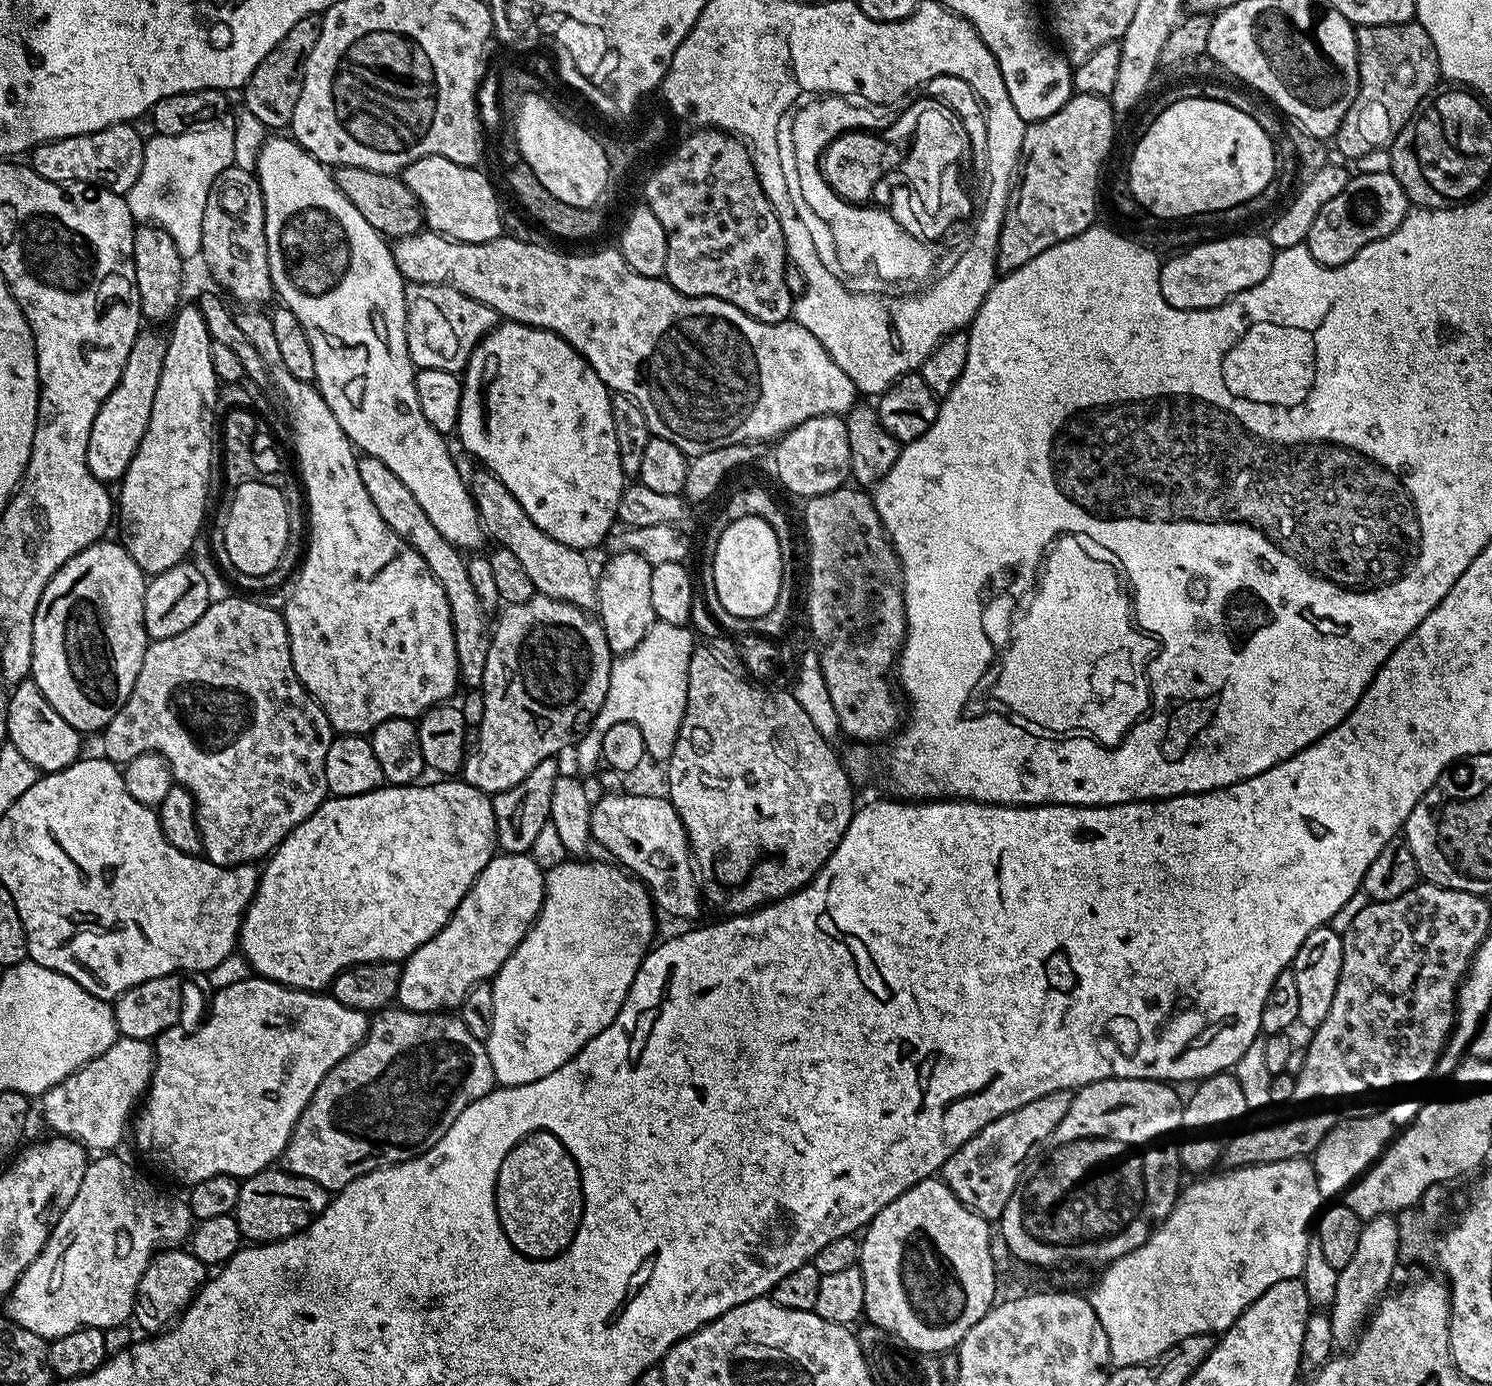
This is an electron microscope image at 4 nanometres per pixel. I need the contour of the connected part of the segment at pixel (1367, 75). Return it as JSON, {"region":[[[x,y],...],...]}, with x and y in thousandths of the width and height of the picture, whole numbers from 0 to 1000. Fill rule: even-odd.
{"region":[[[950,16],[911,18],[909,35],[912,64],[908,71],[908,76],[902,79],[902,85],[899,85],[899,91],[897,91],[894,99],[896,108],[903,117],[913,114],[913,111],[918,111],[918,108],[932,105],[942,88],[945,88],[950,76],[963,63],[962,58],[966,57],[964,36],[961,36],[958,25],[956,25]]]}

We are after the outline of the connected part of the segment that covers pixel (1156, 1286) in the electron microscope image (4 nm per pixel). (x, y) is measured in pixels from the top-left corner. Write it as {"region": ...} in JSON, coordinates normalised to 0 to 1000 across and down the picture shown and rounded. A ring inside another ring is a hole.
{"region":[[[868,834],[864,837],[860,837],[859,838],[849,838],[848,840],[841,840],[840,841],[835,841],[834,843],[824,843],[818,845],[818,848],[815,848],[816,847],[810,848],[809,850],[804,850],[802,854],[799,854],[793,858],[791,862],[788,864],[788,869],[784,873],[784,876],[777,884],[773,888],[772,891],[769,892],[769,895],[765,899],[763,899],[763,902],[760,902],[757,905],[755,905],[752,908],[745,910],[745,912],[742,913],[739,916],[740,918],[737,921],[737,924],[733,928],[732,932],[731,931],[731,937],[732,939],[732,944],[733,948],[736,948],[736,954],[739,954],[739,960],[741,960],[741,968],[744,968],[744,982],[749,987],[754,987],[755,986],[760,986],[761,984],[771,984],[777,981],[777,978],[782,974],[786,973],[790,968],[792,968],[792,965],[798,965],[800,962],[806,962],[809,961],[810,962],[819,962],[824,957],[829,952],[829,951],[832,949],[834,945],[840,940],[842,937],[846,934],[849,934],[849,931],[851,931],[851,928],[854,928],[854,925],[859,925],[860,924],[868,924],[871,921],[871,917],[873,916],[873,911],[875,911],[875,899],[878,894],[878,890],[881,886],[881,881],[883,880],[883,875],[886,872],[886,864],[885,859],[883,859],[883,850],[882,849],[882,845],[879,841],[879,836],[872,835]]]}

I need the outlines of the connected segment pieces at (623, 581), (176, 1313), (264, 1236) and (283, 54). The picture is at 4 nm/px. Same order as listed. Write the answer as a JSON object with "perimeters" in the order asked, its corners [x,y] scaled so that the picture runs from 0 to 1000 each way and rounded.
{"perimeters":[[[[414,398],[408,400],[408,408],[405,411],[401,411],[401,418],[399,419],[399,425],[401,426],[401,447],[402,451],[405,452],[406,457],[406,463],[409,466],[411,474],[419,473],[422,469],[425,469],[425,466],[428,466],[428,463],[430,463],[430,460],[433,460],[433,457],[436,455],[437,450],[440,449],[438,443],[438,434],[436,432],[436,414],[437,413],[437,407],[433,405],[433,403],[430,403],[430,400],[427,398]]],[[[113,899],[105,903],[92,925],[88,952],[90,955],[91,952],[92,957],[97,960],[95,962],[107,962],[111,960],[113,957],[117,956],[121,949],[128,942],[129,937],[133,934],[134,929],[140,921],[140,913],[123,900]]],[[[180,841],[176,846],[171,846],[170,848],[165,848],[161,851],[157,877],[161,885],[162,892],[164,895],[190,895],[214,879],[216,873],[218,873],[221,865],[221,858],[213,856],[213,853],[198,848],[196,846],[185,841]]],[[[214,11],[202,13],[202,16],[197,16],[197,19],[173,45],[170,53],[168,53],[166,60],[162,64],[163,77],[173,85],[173,88],[177,89],[180,94],[190,94],[195,90],[197,85],[197,76],[200,76],[200,68],[202,68],[202,59],[204,58],[204,51],[205,51],[205,42],[208,42],[208,36],[210,36],[210,32],[213,31],[214,24]]]]}

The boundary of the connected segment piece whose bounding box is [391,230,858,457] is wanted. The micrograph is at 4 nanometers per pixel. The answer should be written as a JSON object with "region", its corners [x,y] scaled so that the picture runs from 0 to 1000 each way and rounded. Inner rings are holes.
{"region":[[[282,166],[276,170],[266,172],[262,177],[263,185],[267,192],[267,195],[271,198],[271,203],[277,205],[301,205],[302,208],[307,209],[310,212],[328,221],[332,225],[333,229],[344,234],[355,234],[359,237],[365,237],[374,242],[399,268],[401,273],[411,284],[422,286],[433,299],[433,304],[436,307],[438,315],[443,315],[452,322],[456,323],[462,330],[467,329],[476,325],[481,325],[484,322],[492,322],[493,320],[504,320],[507,317],[517,317],[525,314],[530,309],[534,309],[540,302],[539,297],[539,279],[544,280],[542,286],[544,289],[542,291],[542,297],[545,300],[562,300],[567,299],[572,294],[575,289],[574,280],[562,266],[562,262],[554,255],[550,247],[546,244],[546,241],[539,237],[538,234],[530,230],[525,231],[523,234],[514,234],[510,231],[506,231],[505,228],[500,227],[495,221],[492,221],[486,216],[482,216],[478,214],[458,214],[448,203],[443,201],[433,201],[428,198],[420,189],[415,178],[405,179],[403,182],[394,182],[392,185],[383,185],[381,182],[372,182],[370,179],[364,179],[362,176],[356,176],[354,173],[345,173],[341,169],[336,169],[332,173],[323,175],[322,176],[313,176],[309,173],[302,173],[294,167]]]}

